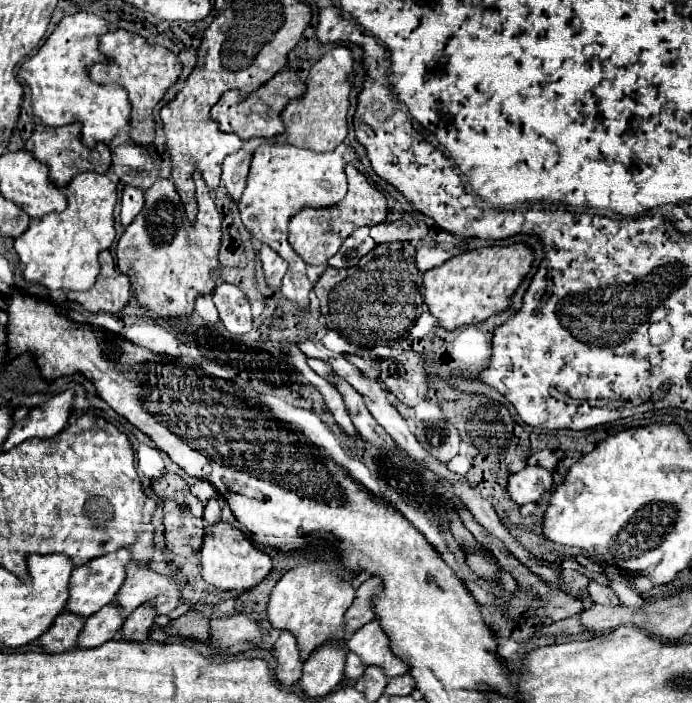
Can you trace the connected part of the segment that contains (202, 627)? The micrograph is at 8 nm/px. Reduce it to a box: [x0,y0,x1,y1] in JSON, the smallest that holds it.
[165,610,209,642]

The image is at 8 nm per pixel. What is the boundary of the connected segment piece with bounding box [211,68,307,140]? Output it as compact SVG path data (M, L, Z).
M289 68L281 70L275 78L271 78L271 82L263 84L259 90L255 90L255 94L251 94L251 98L239 98L237 90L227 92L213 108L211 108L211 118L219 124L221 132L231 132L237 134L241 140L247 138L273 138L285 132L285 124L281 120L281 112L285 110L285 106L297 98L301 98L305 94L307 86L305 82L301 82L297 78L297 74Z

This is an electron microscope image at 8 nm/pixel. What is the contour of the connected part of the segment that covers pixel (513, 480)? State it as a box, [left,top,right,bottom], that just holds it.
[507,466,553,506]

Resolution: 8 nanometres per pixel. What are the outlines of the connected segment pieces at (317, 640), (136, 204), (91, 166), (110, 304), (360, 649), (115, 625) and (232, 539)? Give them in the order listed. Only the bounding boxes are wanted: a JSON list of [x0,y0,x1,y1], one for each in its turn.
[[269,560,355,660],[121,186,143,226],[25,124,111,188],[67,250,131,312],[347,620,409,678],[77,604,123,648],[201,522,271,592]]

